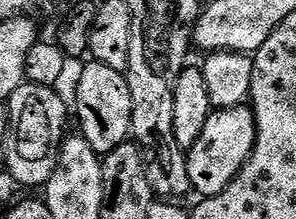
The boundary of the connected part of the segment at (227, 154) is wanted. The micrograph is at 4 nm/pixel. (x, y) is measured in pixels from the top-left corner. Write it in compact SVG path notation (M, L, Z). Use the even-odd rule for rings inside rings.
M244 104L237 108L229 108L228 110L215 110L209 116L209 120L205 120L205 132L201 132L197 144L193 144L193 148L186 151L187 171L189 172L192 191L196 195L199 193L199 196L203 198L217 197L239 175L241 168L249 160L249 156L253 152L254 147L255 114L252 112L250 105Z

